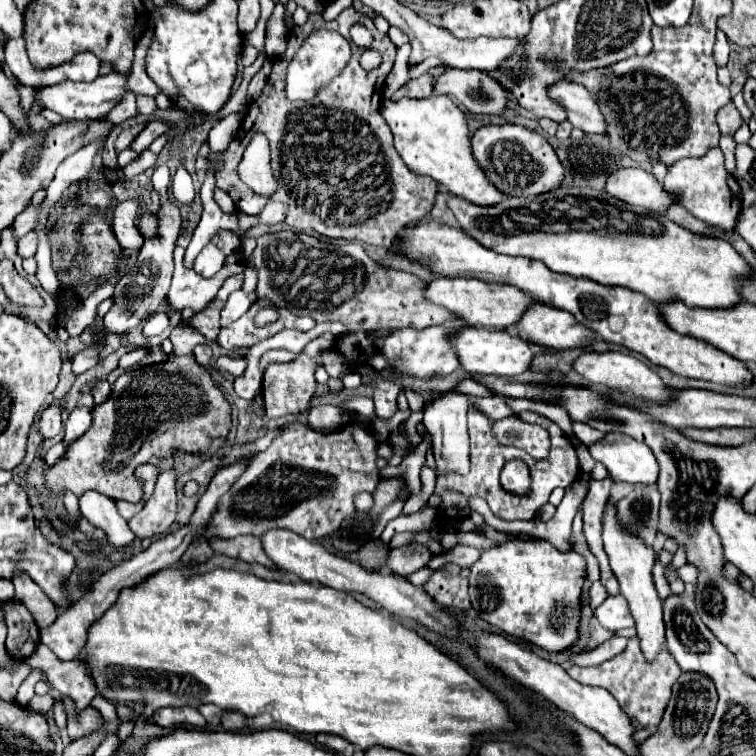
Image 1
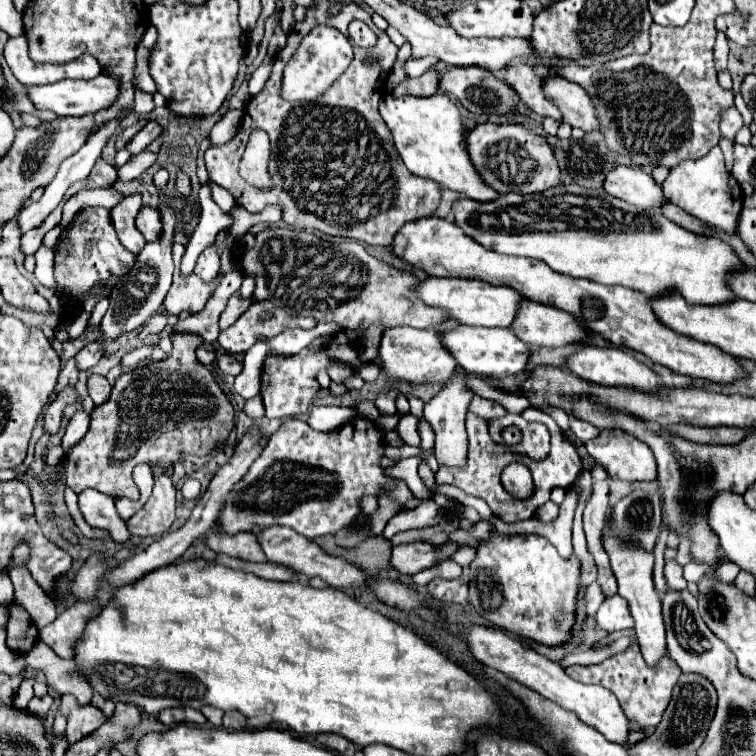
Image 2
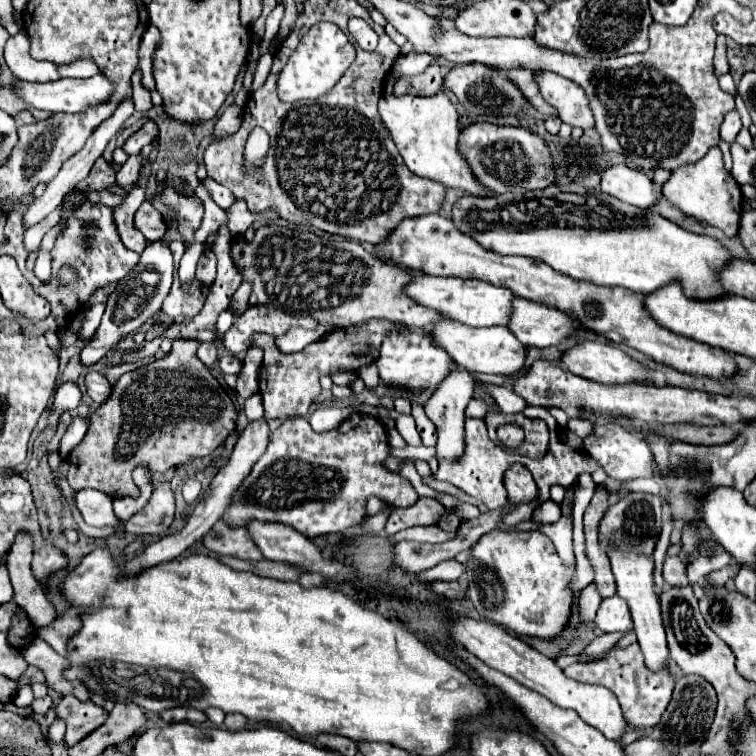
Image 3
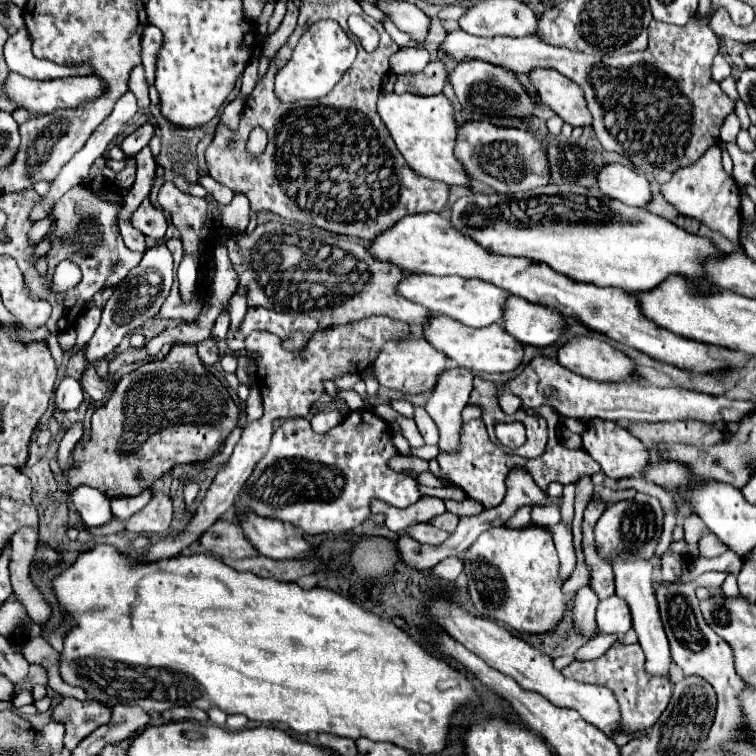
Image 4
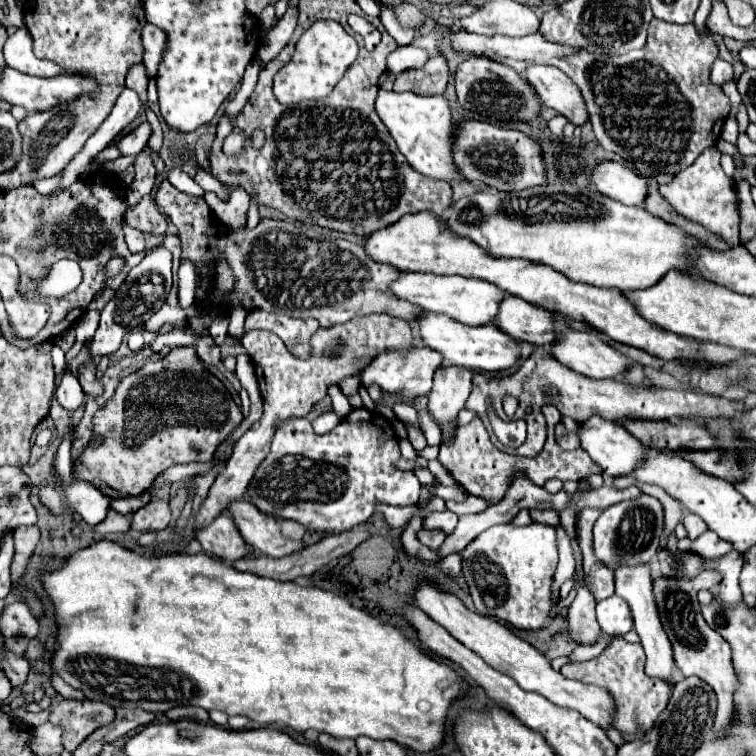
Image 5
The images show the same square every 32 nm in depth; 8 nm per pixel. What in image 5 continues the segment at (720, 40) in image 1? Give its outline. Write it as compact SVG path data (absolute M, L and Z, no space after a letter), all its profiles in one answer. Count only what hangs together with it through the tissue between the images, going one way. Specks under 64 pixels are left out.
M718 58L718 60L714 62L710 80L712 80L712 84L716 84L718 88L722 88L726 82L734 80L734 68L732 68L732 64L726 62L726 60L720 60L720 58Z

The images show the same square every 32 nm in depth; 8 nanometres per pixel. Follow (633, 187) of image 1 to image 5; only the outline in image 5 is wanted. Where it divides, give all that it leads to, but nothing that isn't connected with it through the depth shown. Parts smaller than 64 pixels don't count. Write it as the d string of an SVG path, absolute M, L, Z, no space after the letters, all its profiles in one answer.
M598 160L592 168L590 184L604 196L628 206L644 204L646 180L614 160Z

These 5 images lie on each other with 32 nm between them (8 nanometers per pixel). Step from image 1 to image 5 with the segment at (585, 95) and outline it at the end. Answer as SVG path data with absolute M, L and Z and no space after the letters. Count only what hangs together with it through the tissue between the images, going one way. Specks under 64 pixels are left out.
M534 64L526 70L526 80L534 86L544 106L558 110L576 126L582 126L588 120L586 104L578 86L556 66Z

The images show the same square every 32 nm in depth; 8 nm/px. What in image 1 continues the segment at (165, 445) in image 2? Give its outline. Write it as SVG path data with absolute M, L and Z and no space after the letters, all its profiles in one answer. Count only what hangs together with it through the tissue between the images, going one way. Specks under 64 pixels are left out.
M176 326L170 336L174 336L174 342L178 344L174 354L166 362L124 372L114 382L112 396L104 404L94 406L94 420L90 430L80 440L72 442L64 456L52 468L46 470L46 486L52 492L72 490L76 492L76 496L82 496L86 490L98 490L100 494L106 494L112 500L138 502L142 498L142 490L134 478L134 468L138 464L174 460L176 450L202 456L210 448L214 438L224 440L228 436L232 428L232 408L224 398L222 390L212 380L210 372L204 370L194 358L194 346L206 344L206 338L200 332L186 326Z

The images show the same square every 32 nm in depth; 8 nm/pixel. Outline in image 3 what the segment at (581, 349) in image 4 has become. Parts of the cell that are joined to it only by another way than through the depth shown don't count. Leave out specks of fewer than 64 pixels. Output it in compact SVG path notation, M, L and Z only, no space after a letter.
M580 340L576 346L572 346L560 356L558 364L576 376L582 376L582 378L588 378L600 384L624 384L624 382L646 382L648 380L648 374L636 360L632 360L622 350L606 342L598 342L598 340Z

